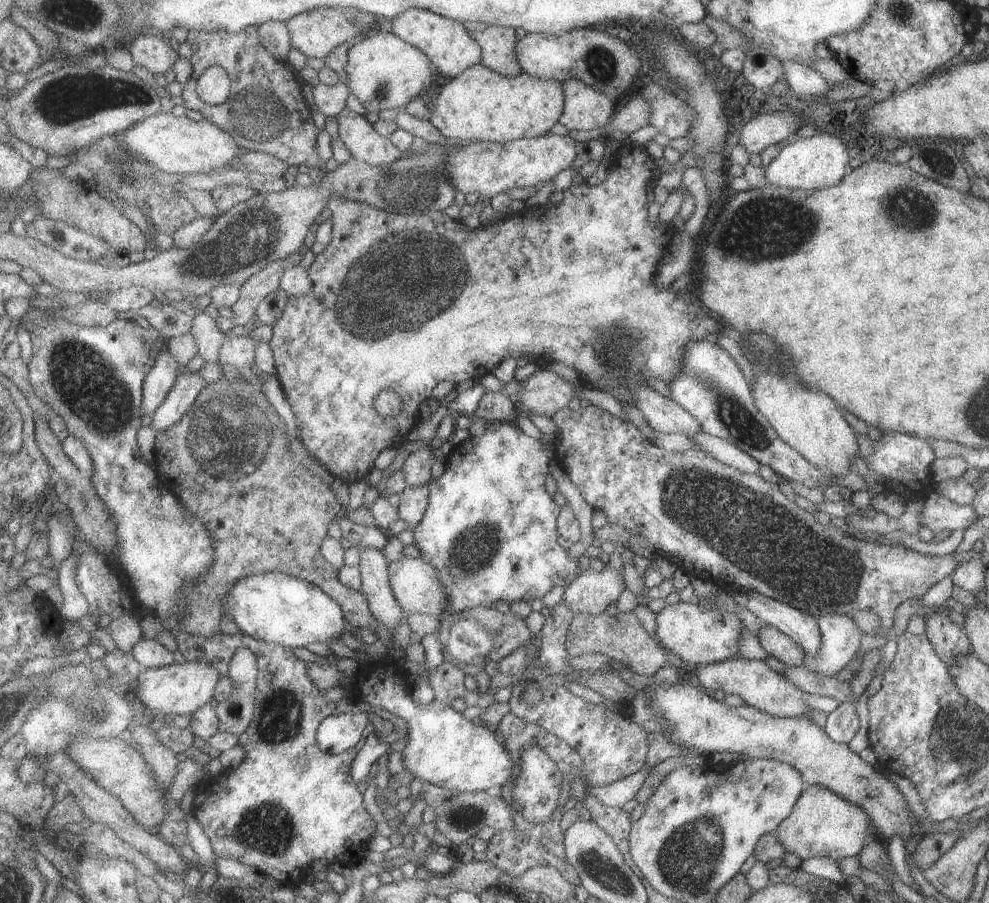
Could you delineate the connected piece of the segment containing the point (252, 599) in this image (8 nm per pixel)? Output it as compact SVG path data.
M281 572L241 578L225 596L223 611L227 619L252 638L291 649L311 642L339 641L338 637L346 631L345 621L348 622L341 604L325 590Z

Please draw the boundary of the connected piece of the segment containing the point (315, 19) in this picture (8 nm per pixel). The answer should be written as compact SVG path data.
M354 7L317 8L309 12L303 12L286 22L293 48L303 53L307 58L324 58L325 60L343 42L349 42L353 38L361 38L379 24L379 16L373 13L361 11Z

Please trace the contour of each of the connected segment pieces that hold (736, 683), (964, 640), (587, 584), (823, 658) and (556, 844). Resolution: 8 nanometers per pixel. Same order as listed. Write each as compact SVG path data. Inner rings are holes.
M733 658L723 660L723 662L703 664L697 667L695 675L701 688L707 690L707 694L712 695L720 690L725 695L737 695L744 701L744 704L775 717L809 717L810 715L809 706L801 700L802 692L790 684L782 675L771 670L764 661Z
M943 606L939 612L933 612L924 619L924 635L931 642L935 654L950 667L957 656L970 652L970 645L964 628L958 628L953 620L949 620L945 614L947 611Z
M605 566L603 570L585 571L566 588L563 599L573 612L599 615L625 590L623 572Z
M827 614L816 620L821 641L817 650L817 663L810 663L809 668L817 676L833 677L841 670L859 648L861 634L849 614Z
M516 808L515 814L513 814L516 826L493 836L493 839L488 842L489 850L487 850L486 858L512 876L523 876L525 872L535 866L551 866L557 868L571 884L581 885L581 874L571 866L569 856L567 856L566 832L563 832L563 828L561 828L561 816L562 811L551 818L547 824L533 824L533 822L525 820L523 812Z

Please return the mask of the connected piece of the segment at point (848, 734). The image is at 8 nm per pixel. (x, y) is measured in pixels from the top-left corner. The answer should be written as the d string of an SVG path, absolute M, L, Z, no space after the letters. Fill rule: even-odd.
M847 702L838 704L833 712L826 714L826 717L827 720L822 730L835 743L847 744L859 729L855 706Z

